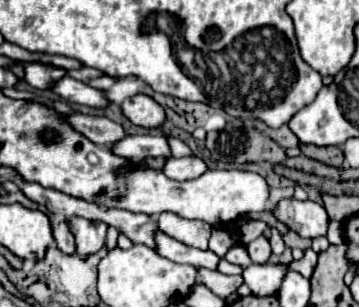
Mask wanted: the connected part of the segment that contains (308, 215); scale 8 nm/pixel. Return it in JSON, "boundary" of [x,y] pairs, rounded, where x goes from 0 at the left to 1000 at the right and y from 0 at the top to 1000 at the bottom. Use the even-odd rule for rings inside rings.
{"boundary":[[[786,648],[769,668],[763,700],[786,726],[797,726],[797,739],[825,752],[836,772],[864,772],[864,779],[908,765],[914,726],[919,726],[908,681],[864,648],[852,648],[852,655]]]}

